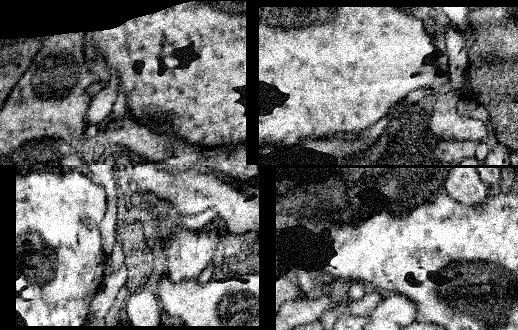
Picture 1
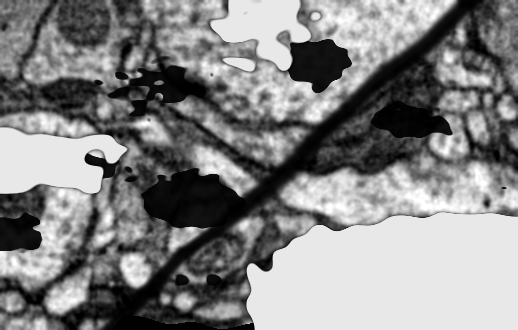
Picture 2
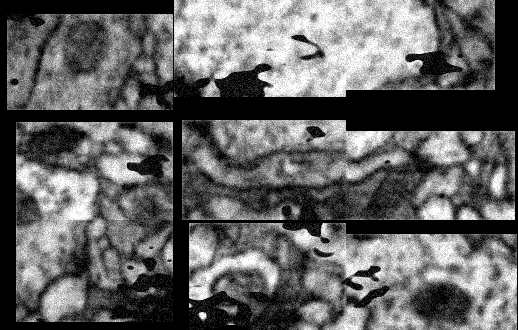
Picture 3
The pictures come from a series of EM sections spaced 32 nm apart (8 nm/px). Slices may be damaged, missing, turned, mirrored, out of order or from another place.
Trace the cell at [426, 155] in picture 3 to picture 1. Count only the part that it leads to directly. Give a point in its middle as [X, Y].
[446, 124]

